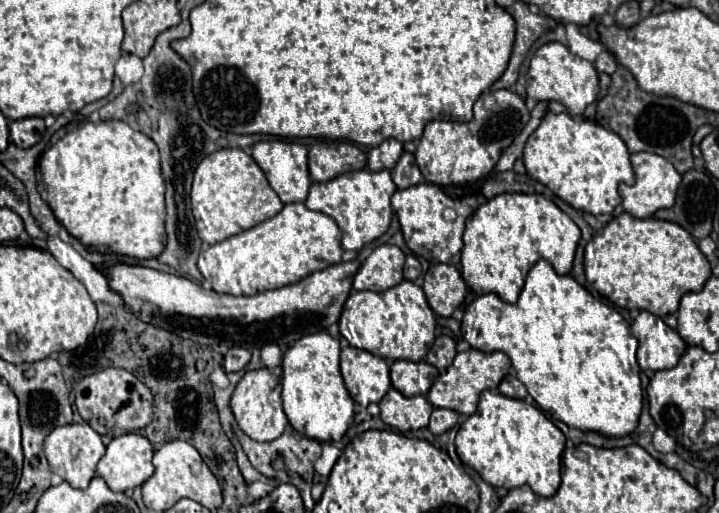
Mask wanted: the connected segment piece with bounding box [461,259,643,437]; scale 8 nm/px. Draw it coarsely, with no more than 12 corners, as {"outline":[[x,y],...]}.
{"outline":[[549,261],[517,303],[465,307],[473,349],[507,353],[565,425],[623,437],[638,341]]}

